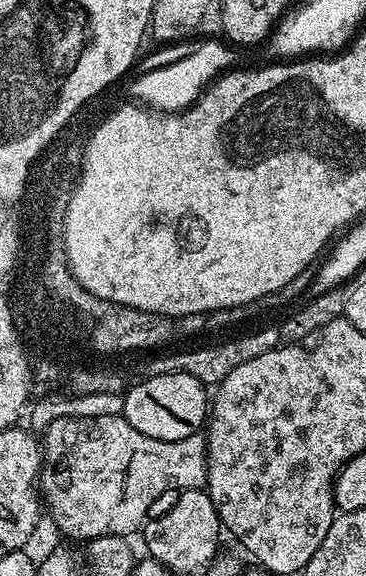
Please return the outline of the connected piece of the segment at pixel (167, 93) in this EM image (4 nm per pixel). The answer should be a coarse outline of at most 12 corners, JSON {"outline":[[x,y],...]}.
{"outline":[[217,38],[183,60],[141,72],[134,99],[180,113],[238,63]]}

